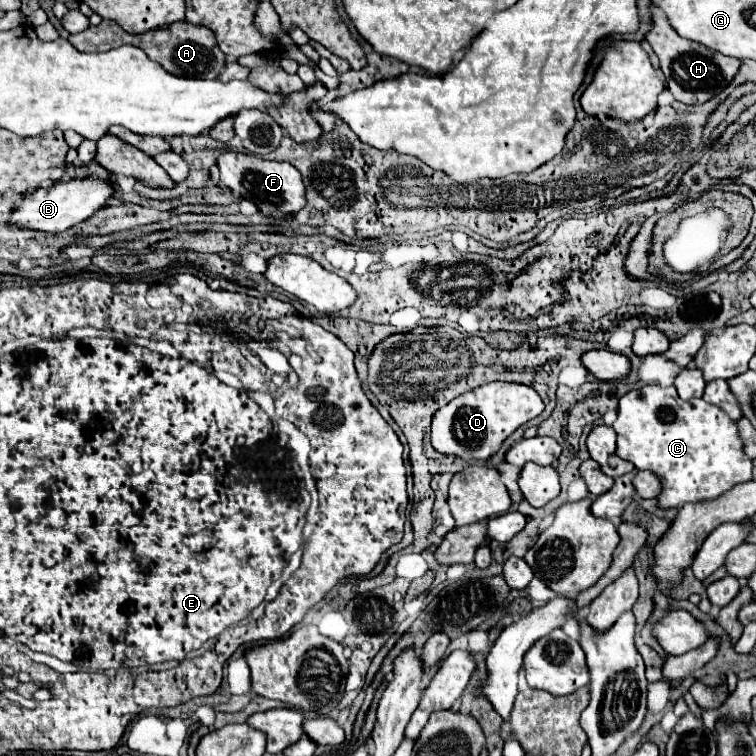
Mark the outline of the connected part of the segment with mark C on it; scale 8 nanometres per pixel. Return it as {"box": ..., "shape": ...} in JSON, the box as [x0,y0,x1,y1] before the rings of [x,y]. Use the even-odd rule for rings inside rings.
{"box":[613,385,753,507],"shape":[[[643,385],[641,389],[623,395],[619,399],[619,417],[613,423],[613,429],[617,433],[617,455],[631,461],[637,469],[649,469],[659,475],[665,489],[657,497],[659,507],[683,507],[685,503],[715,499],[729,491],[733,485],[753,479],[753,465],[751,459],[743,453],[743,443],[735,421],[729,419],[719,407],[709,405],[703,399],[681,401],[673,385]]]}

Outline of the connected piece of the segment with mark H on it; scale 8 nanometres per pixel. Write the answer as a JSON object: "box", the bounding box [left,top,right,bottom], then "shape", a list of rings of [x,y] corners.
{"box":[645,5,741,105],"shape":[[[649,5],[649,9],[651,9],[653,19],[651,19],[651,29],[645,39],[649,41],[655,55],[659,57],[661,71],[665,73],[665,79],[669,81],[667,87],[671,89],[671,93],[677,101],[687,103],[687,105],[701,105],[701,103],[709,101],[711,97],[715,97],[723,87],[727,87],[731,83],[731,79],[735,77],[735,73],[741,65],[739,59],[721,55],[717,51],[705,49],[701,43],[679,37],[673,31],[673,27],[667,23],[665,13],[657,5]]]}

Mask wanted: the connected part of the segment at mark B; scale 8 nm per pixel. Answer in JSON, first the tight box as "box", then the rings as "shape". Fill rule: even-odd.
{"box":[9,177,115,233],"shape":[[[83,177],[83,179],[71,179],[67,183],[55,183],[49,189],[35,189],[33,195],[29,195],[21,207],[13,211],[13,217],[9,223],[17,227],[29,227],[45,233],[61,233],[69,227],[89,219],[93,213],[97,213],[101,207],[105,207],[107,199],[111,199],[115,193],[115,187],[109,179],[97,179],[97,177]]]}

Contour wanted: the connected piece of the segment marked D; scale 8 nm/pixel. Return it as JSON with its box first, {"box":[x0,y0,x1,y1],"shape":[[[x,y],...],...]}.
{"box":[431,383,543,461],"shape":[[[485,383],[455,397],[433,415],[431,443],[439,453],[457,455],[465,461],[489,459],[499,445],[523,423],[543,411],[543,401],[535,389],[523,383]]]}

